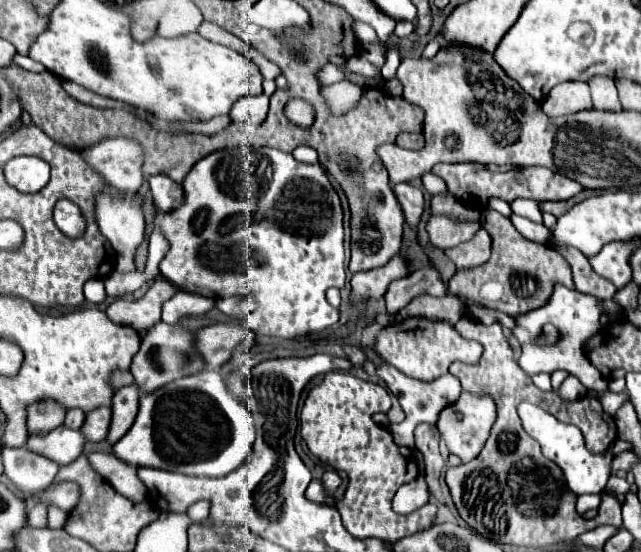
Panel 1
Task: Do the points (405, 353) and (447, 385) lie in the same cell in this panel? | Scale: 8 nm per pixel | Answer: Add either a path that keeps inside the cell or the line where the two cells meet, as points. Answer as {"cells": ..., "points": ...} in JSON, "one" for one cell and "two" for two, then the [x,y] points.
{"cells":"two","points":[[381,357],[386,362],[395,365],[398,370],[401,370],[408,376],[424,380],[425,382],[433,382],[449,373]]}

